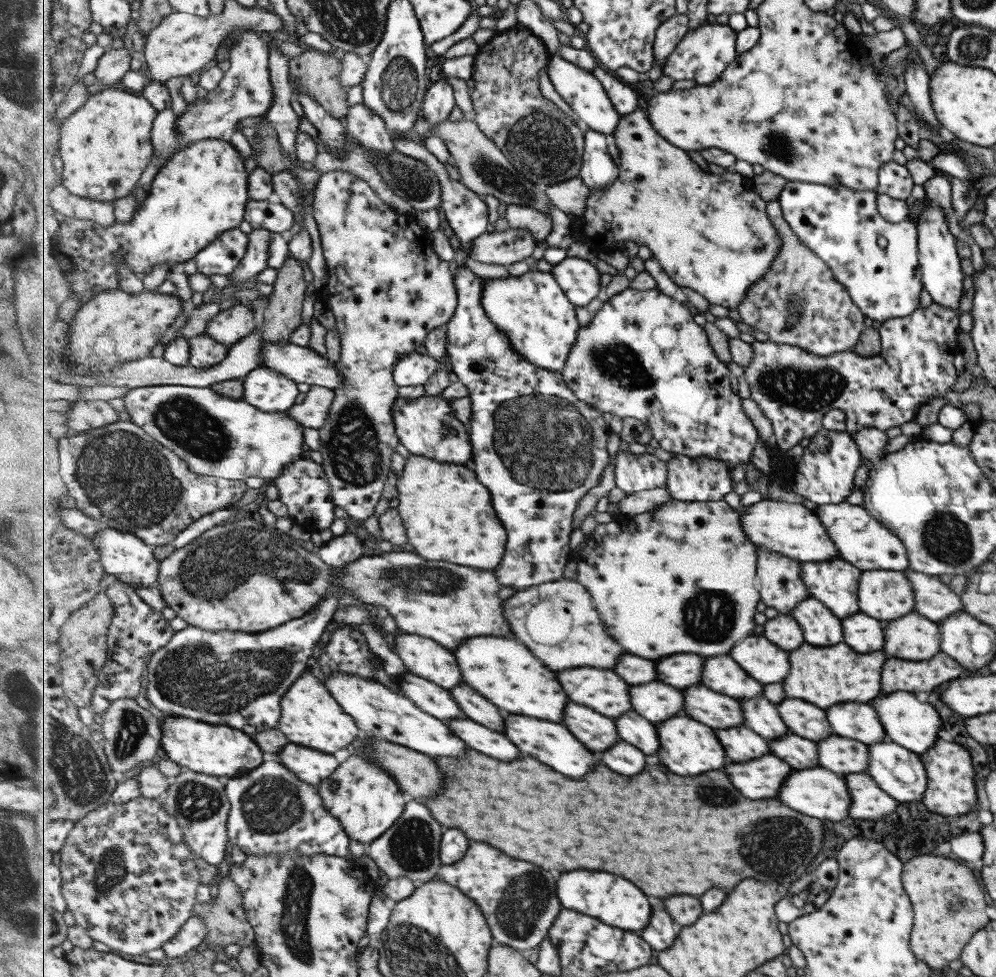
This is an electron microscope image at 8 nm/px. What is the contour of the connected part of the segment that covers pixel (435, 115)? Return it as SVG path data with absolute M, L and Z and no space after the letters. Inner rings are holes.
M439 80L428 88L424 98L423 117L434 125L447 120L455 108L456 96L448 80Z

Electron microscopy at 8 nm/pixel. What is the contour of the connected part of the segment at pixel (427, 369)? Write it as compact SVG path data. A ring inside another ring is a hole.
M411 353L400 358L394 370L394 379L399 388L404 386L425 385L428 378L437 372L441 363L425 354Z

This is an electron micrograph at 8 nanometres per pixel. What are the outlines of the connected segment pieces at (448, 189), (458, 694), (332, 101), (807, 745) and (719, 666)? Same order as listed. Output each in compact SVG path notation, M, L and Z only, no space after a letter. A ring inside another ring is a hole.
M394 138L393 146L395 146L396 151L405 154L405 156L413 156L413 158L417 158L417 160L427 162L429 168L433 170L434 175L435 172L437 172L437 178L439 178L441 187L444 190L442 209L446 214L446 219L448 220L450 228L459 238L463 246L469 246L476 238L487 233L487 226L492 222L492 217L489 216L489 208L487 208L485 200L481 200L480 194L473 192L469 187L464 186L462 182L451 179L451 177L447 175L446 164L441 164L441 162L430 154L424 146L405 138Z
M466 683L455 686L450 692L467 717L483 726L488 726L491 730L505 733L503 710L493 702L489 702L485 695L479 694L479 691Z
M316 50L303 52L290 59L290 78L293 84L298 87L307 87L310 93L327 109L327 112L335 118L343 118L348 115L350 106L347 100L347 89L341 82L341 73L344 70L342 57L336 54L326 53Z
M787 733L784 737L768 741L769 751L783 758L795 769L817 767L817 745L795 733Z
M730 655L705 657L702 674L703 684L715 692L739 700L763 696L765 684L755 681Z

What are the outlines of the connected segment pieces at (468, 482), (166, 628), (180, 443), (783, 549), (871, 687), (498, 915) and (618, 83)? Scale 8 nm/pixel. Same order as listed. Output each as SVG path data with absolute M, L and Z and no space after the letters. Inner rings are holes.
M411 454L405 460L404 469L398 478L397 507L403 522L407 524L409 543L414 548L414 552L429 560L447 560L461 566L493 571L504 559L508 530L497 514L489 488L483 486L477 480L477 474L469 468L473 467L442 463L437 459Z
M103 574L99 592L110 596L115 607L114 620L108 634L108 661L98 673L101 683L91 701L93 713L102 717L113 701L125 698L140 700L141 678L147 674L145 658L167 646L176 632L173 632L170 621L163 618L161 611L151 608L133 585L127 585L114 575Z
M145 386L130 389L123 398L124 408L132 422L145 430L163 446L176 451L188 462L192 471L201 476L214 476L232 481L243 481L247 478L267 478L272 481L281 476L284 468L296 460L303 459L305 454L305 427L297 423L289 413L270 413L259 410L245 402L245 399L232 399L228 395L207 388L191 386Z
M762 497L760 501L752 504L748 509L741 508L741 511L741 522L744 526L745 534L758 550L759 548L768 548L771 552L778 552L783 556L799 560L801 563L838 558L838 552L830 541L828 533L821 526L819 519L812 510L803 507L802 504L763 499Z
M844 642L835 646L801 644L789 652L792 668L783 683L786 697L801 698L822 709L846 702L869 703L880 695L880 670L887 655L882 650L859 654Z
M473 842L467 856L457 864L443 865L437 879L456 886L477 901L488 918L496 941L517 950L539 948L563 909L557 880L549 870L531 862L513 860L485 842Z
M597 65L591 73L600 79L619 114L625 116L639 110L639 96L637 90L631 87L631 83L605 71L601 65Z

